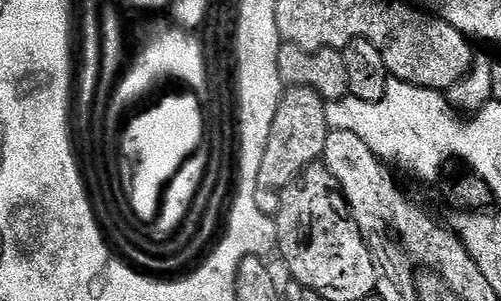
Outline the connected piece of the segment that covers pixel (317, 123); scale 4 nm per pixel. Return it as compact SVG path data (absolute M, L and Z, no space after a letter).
M304 86L287 89L283 93L264 156L263 179L275 178L282 184L289 183L297 179L307 166L317 163L325 155L326 141L331 131L326 119L326 103L327 99Z

